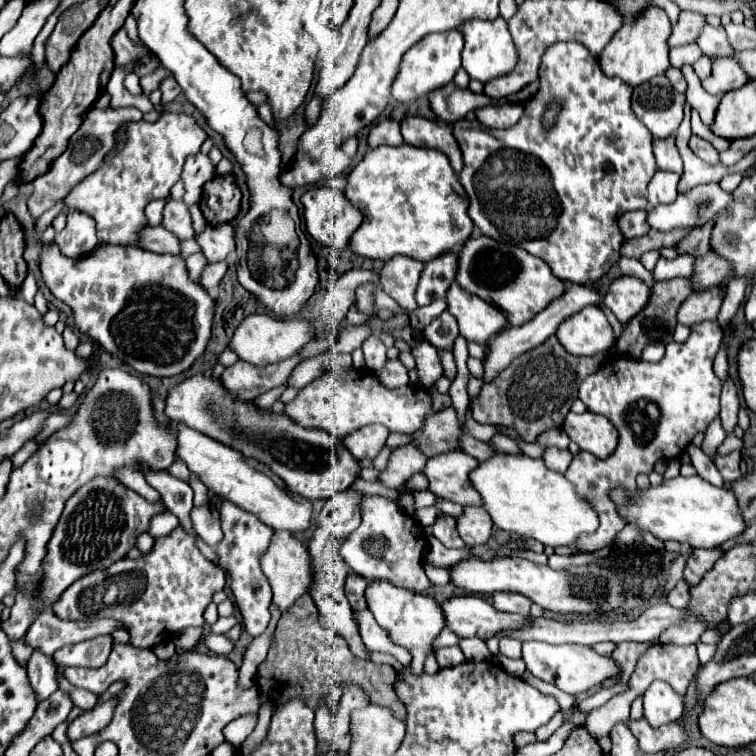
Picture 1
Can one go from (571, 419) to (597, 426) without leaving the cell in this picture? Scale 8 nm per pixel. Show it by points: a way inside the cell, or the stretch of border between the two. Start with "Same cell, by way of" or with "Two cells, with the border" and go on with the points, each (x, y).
Same cell, by way of (584, 422)

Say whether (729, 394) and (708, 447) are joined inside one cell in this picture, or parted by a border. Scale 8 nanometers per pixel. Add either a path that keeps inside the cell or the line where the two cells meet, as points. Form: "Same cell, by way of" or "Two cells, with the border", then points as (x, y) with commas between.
Two cells, with the border (719, 417), (721, 419), (722, 425), (724, 426), (724, 429), (726, 429), (726, 431), (729, 434)

